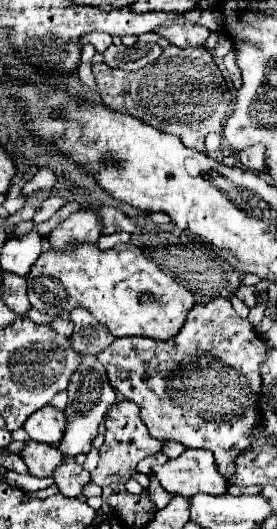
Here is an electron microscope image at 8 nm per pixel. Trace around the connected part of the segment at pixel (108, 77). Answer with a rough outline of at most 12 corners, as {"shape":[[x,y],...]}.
{"shape":[[169,45],[129,73],[93,65],[105,105],[205,149],[229,87],[211,51]]}

